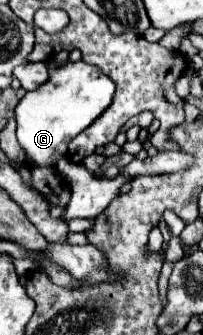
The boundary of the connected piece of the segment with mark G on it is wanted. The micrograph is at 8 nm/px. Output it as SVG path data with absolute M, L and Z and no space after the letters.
M48 62L48 80L26 96L16 106L18 144L40 168L54 168L66 154L68 142L88 128L112 102L114 82L102 74L96 66L86 62L66 62L66 66L54 66Z

